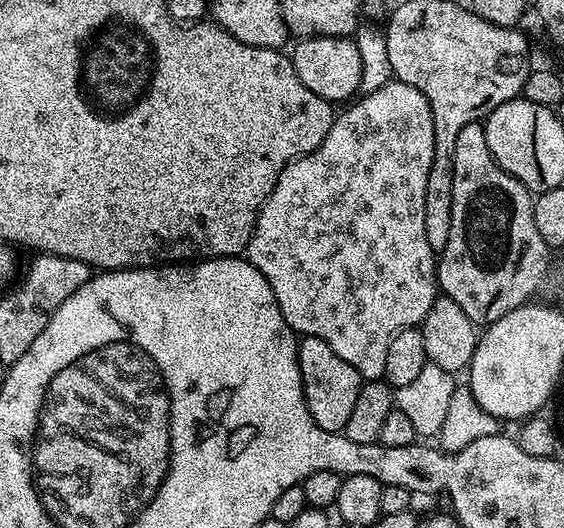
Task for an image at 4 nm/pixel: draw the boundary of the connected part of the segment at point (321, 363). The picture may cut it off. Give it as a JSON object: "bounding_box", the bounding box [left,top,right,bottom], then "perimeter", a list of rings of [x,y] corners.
{"bounding_box":[296,335,362,432],"perimeter":[[[313,335],[303,336],[299,340],[296,352],[298,369],[302,373],[302,389],[306,397],[306,405],[310,409],[310,417],[314,417],[314,421],[322,429],[343,432],[346,421],[350,421],[354,401],[358,401],[362,382],[358,369],[342,361],[342,357],[338,357],[338,353],[334,353],[334,349],[326,345],[326,341]]]}

